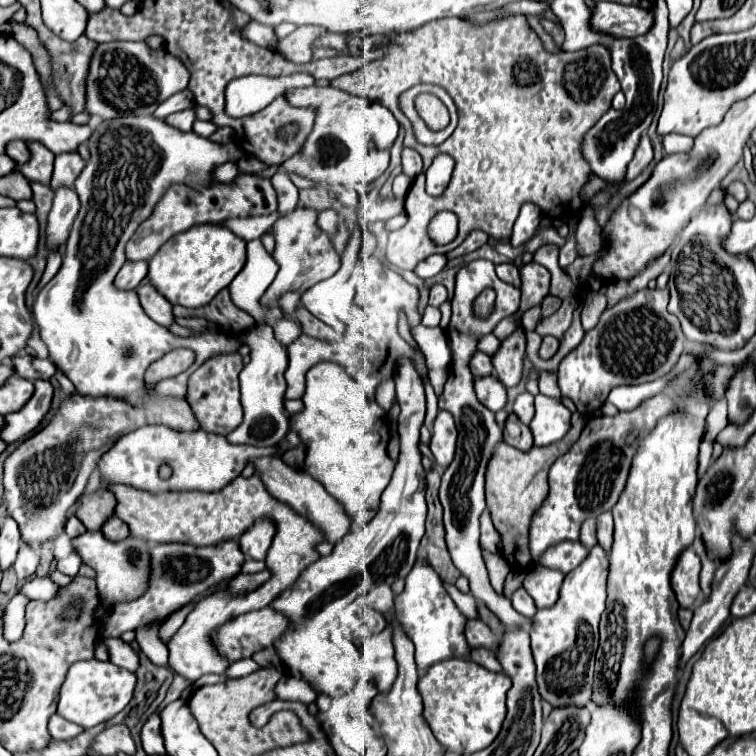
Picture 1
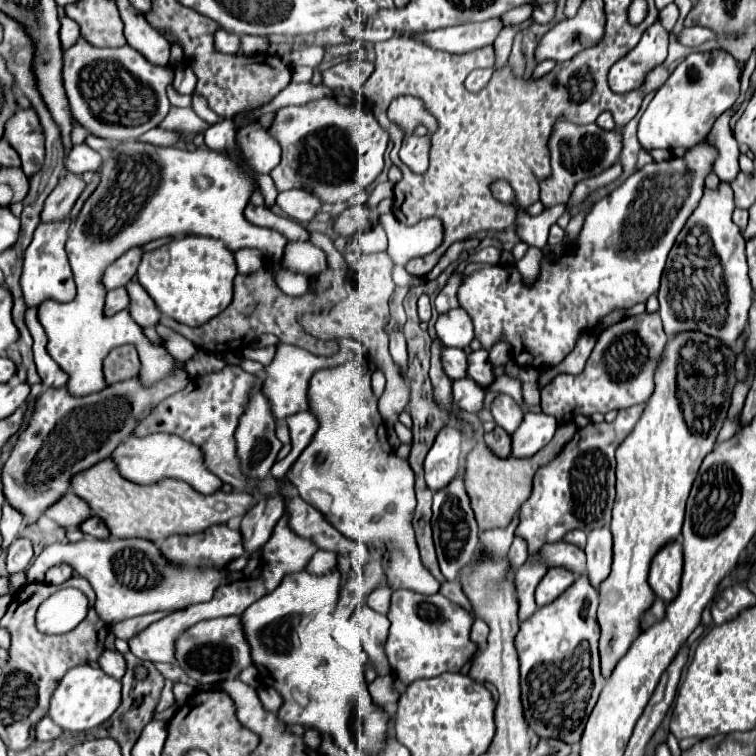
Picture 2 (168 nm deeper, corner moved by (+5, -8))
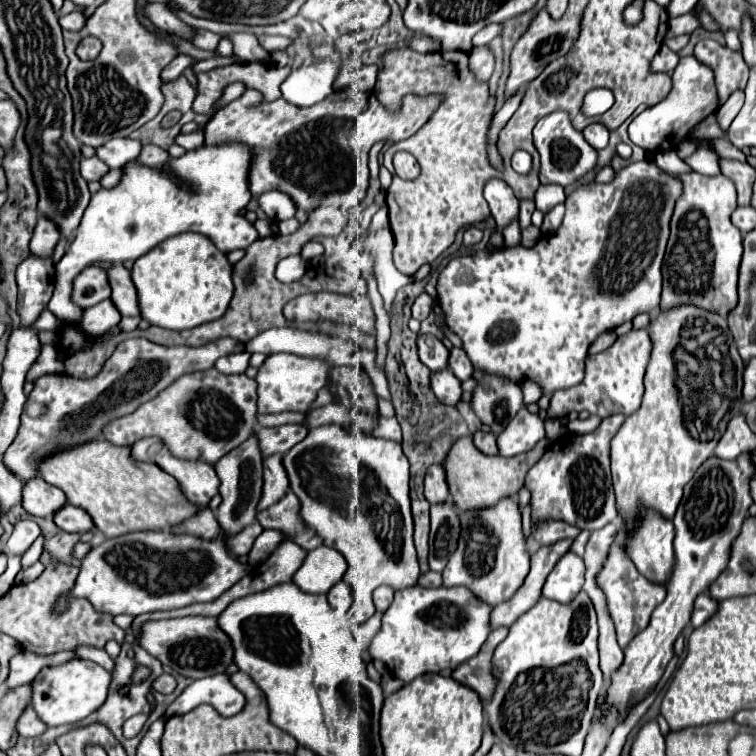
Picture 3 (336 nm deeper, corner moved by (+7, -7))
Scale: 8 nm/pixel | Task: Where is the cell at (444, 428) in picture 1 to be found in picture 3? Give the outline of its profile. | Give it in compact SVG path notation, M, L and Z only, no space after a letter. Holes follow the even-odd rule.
M431 464L429 472L425 474L425 498L435 502L445 502L449 498L449 486L445 484L445 470L443 464Z

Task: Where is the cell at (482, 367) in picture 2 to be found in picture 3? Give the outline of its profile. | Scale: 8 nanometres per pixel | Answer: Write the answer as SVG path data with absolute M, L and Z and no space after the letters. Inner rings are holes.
M451 348L451 356L449 356L449 368L453 370L453 374L465 382L473 376L473 364L471 360L465 356L465 350L463 348Z

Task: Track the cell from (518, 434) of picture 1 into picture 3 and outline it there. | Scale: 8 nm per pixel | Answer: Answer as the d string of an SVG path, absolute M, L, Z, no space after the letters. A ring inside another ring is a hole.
M475 432L473 436L475 440L475 446L483 452L483 454L489 454L489 456L495 456L499 454L499 448L497 448L497 436L493 432Z

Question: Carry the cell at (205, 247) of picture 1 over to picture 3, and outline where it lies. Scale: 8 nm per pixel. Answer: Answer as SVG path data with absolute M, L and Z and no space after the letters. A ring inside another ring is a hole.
M177 234L173 238L167 238L165 242L157 244L147 254L137 258L131 272L133 272L133 284L139 294L139 306L143 318L149 320L153 326L169 330L195 328L199 324L221 318L227 312L229 300L233 298L233 280L231 280L233 266L227 260L227 256L221 250L217 250L217 246L203 234Z

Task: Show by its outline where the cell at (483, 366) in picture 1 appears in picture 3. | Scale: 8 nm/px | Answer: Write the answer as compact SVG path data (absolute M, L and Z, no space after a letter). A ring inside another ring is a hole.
M425 334L425 336L417 338L417 346L419 346L421 362L431 372L445 370L445 360L449 360L449 350L447 350L447 346L441 340L437 340L431 334Z

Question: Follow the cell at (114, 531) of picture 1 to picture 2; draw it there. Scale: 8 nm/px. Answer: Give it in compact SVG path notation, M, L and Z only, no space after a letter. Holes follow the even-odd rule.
M95 515L87 517L87 519L79 525L79 529L81 529L85 535L97 537L97 539L107 539L107 537L109 537L109 531L107 531L105 523L103 523L99 517L95 517Z

